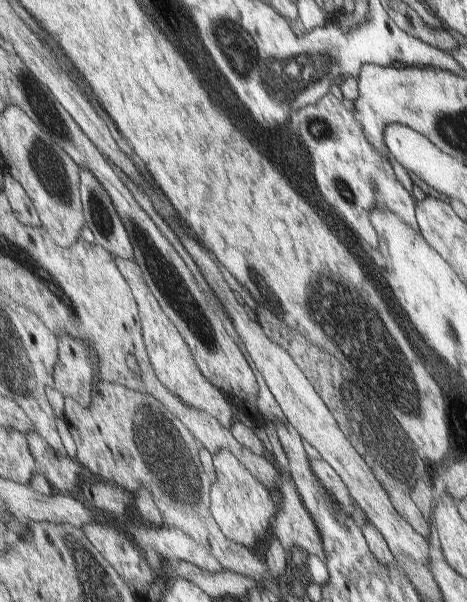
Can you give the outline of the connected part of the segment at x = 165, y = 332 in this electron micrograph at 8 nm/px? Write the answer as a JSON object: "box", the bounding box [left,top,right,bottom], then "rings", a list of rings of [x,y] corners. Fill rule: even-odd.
{"box":[115,259,233,429],"rings":[[[115,259],[117,269],[123,279],[130,287],[136,306],[138,307],[138,318],[140,332],[145,351],[154,371],[155,378],[181,403],[195,410],[209,415],[215,422],[218,422],[224,429],[232,427],[231,417],[233,417],[230,403],[226,401],[224,395],[211,386],[197,369],[193,356],[185,341],[176,327],[168,320],[168,317],[161,311],[159,304],[155,301],[153,294],[147,289],[146,283],[142,278],[141,270],[134,260]]]}

